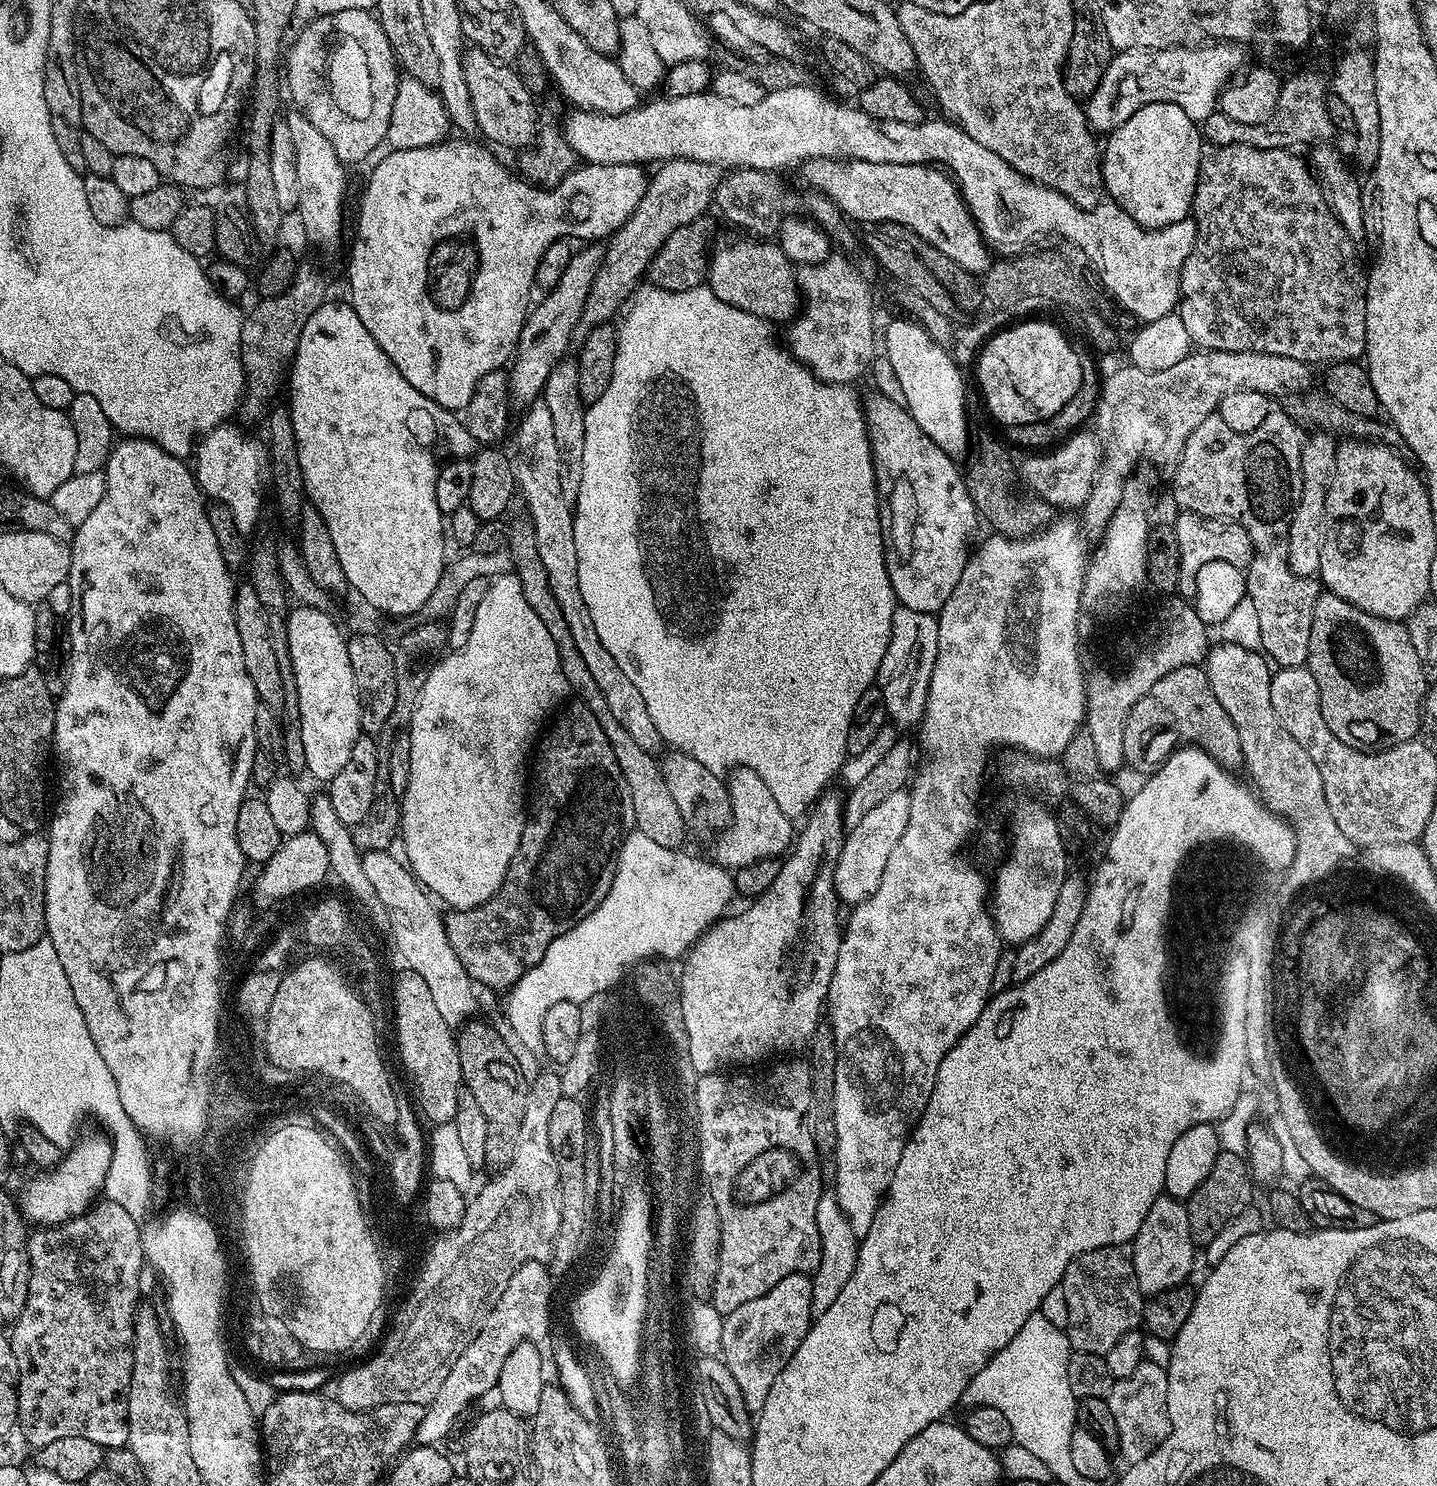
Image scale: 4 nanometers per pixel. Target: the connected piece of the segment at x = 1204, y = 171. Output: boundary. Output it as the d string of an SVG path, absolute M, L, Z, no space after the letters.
M1232 144L1208 146L1203 149L1200 158L1200 177L1196 183L1196 193L1192 199L1191 219L1196 221L1196 241L1194 248L1190 250L1190 256L1186 258L1186 262L1180 271L1180 303L1178 305L1178 314L1182 318L1182 326L1186 326L1186 334L1191 338L1193 345L1199 346L1204 350L1213 352L1261 352L1262 354L1278 354L1282 358L1294 358L1298 362L1309 366L1327 366L1330 364L1343 364L1345 362L1356 362L1365 355L1366 352L1366 290L1368 289L1368 277L1366 275L1366 264L1360 261L1360 252L1357 241L1351 240L1348 231L1340 224L1339 218L1332 213L1332 205L1328 203L1327 195L1317 177L1314 175L1313 169L1310 167L1309 161L1304 160L1300 156L1295 156L1295 151L1287 148L1278 149L1258 149L1251 148L1249 145Z

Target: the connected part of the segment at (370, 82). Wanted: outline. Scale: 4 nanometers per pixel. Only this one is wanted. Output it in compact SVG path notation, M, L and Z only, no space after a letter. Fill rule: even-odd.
M369 9L338 10L329 16L316 16L303 25L300 37L286 52L286 92L292 95L295 111L310 118L313 126L334 146L334 154L346 166L364 160L379 144L385 143L390 126L390 110L401 73L396 56L379 20Z

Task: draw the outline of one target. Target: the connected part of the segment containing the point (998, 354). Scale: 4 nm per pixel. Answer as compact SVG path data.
M1044 320L1020 323L1022 322L1013 323L997 331L983 345L982 352L985 352L985 356L981 355L974 364L976 376L980 379L980 392L988 403L988 412L1001 426L1042 422L1050 418L1050 414L1058 414L1058 410L1062 410L1062 406L1066 406L1066 402L1074 398L1082 382L1082 366L1078 366L1080 352L1072 349L1071 342L1054 325L1047 324Z

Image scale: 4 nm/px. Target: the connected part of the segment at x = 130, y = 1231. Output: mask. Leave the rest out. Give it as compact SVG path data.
M107 1198L101 1199L99 1202L93 1203L88 1211L81 1216L76 1216L72 1220L66 1221L64 1224L53 1224L51 1226L40 1226L29 1235L28 1238L28 1265L31 1266L28 1275L28 1297L26 1298L26 1306L22 1310L22 1314L16 1319L15 1324L10 1328L10 1339L12 1341L12 1349L14 1350L14 1358L18 1362L18 1374L14 1378L14 1387L16 1397L18 1398L18 1432L24 1435L24 1440L28 1444L32 1444L33 1449L46 1446L49 1442L55 1442L58 1438L90 1438L90 1442L98 1442L98 1446L102 1446L105 1450L112 1448L123 1449L128 1443L128 1395L130 1394L130 1374L132 1373L132 1333L134 1331L134 1321L136 1319L136 1310L141 1303L140 1300L140 1271L146 1268L146 1240L140 1237L141 1221L134 1219L130 1214L126 1214L126 1210L122 1210L122 1206L118 1206L118 1202Z

